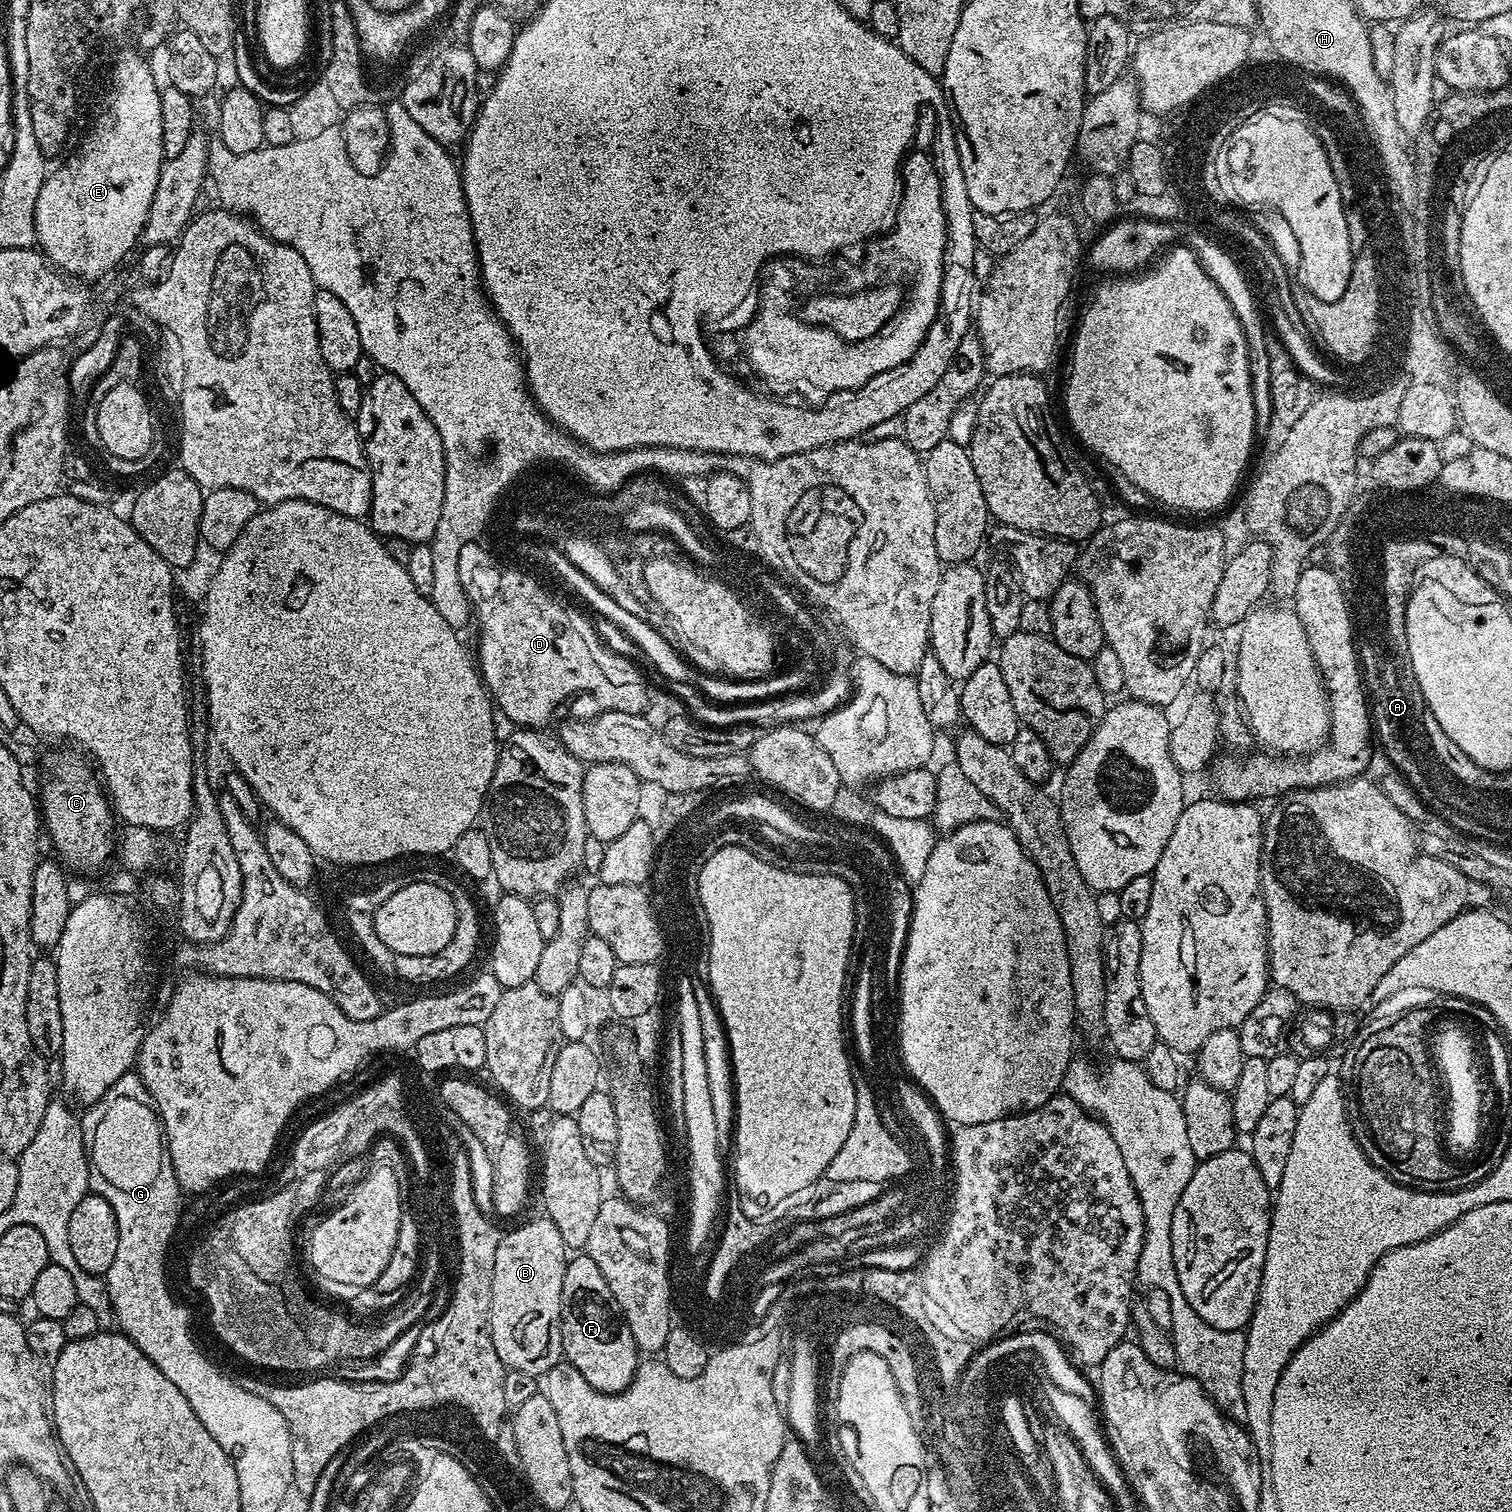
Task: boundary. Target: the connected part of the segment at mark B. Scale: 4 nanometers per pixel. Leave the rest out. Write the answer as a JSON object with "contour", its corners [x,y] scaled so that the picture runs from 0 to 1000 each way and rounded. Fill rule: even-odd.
{"contour":[[[362,806],[344,810],[339,815],[334,814],[327,829],[327,845],[325,846],[325,866],[323,876],[325,878],[327,893],[332,898],[334,905],[345,909],[359,911],[364,903],[371,901],[373,886],[370,884],[370,859],[372,845],[377,833],[369,816],[369,811]]]}

